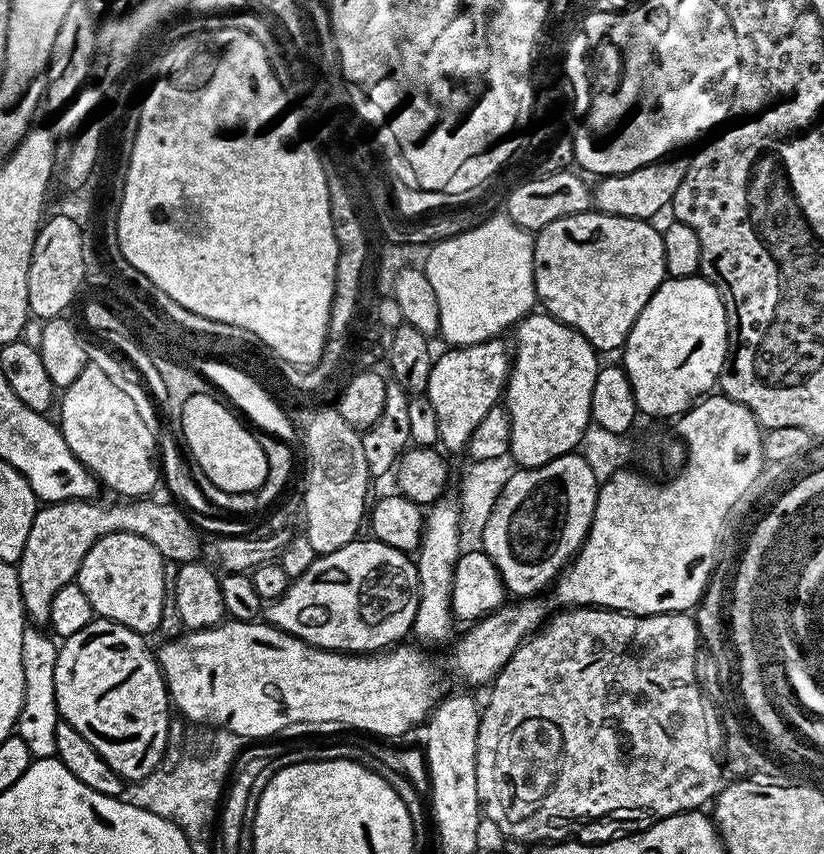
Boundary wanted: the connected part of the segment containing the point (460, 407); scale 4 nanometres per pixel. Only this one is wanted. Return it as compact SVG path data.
M503 339L487 340L481 344L452 346L435 357L430 370L427 398L430 406L434 406L434 415L438 417L438 434L440 444L452 452L463 453L468 447L474 430L478 430L478 422L490 414L490 410L501 403L504 389L508 387L508 374L512 371L512 352L503 344Z

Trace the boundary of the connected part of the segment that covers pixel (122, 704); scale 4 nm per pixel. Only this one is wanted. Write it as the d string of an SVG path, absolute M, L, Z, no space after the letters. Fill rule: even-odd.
M94 618L78 634L63 637L54 668L54 694L57 710L63 723L74 726L94 750L126 782L146 778L161 767L166 750L170 701L164 673L160 671L157 657L148 649L141 633L130 630L113 620Z

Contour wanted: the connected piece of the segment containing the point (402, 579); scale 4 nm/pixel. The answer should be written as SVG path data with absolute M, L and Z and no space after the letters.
M357 538L333 553L317 555L316 560L310 562L310 570L295 577L286 592L270 604L271 623L283 632L329 652L371 654L399 645L411 633L420 605L420 579L409 553L399 552L394 546L386 546L375 538L367 539Z

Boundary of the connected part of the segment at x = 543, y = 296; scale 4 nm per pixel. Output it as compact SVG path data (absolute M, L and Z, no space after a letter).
M589 210L578 214L570 214L566 218L558 218L558 222L550 222L550 226L546 226L542 231L535 233L532 246L534 250L534 286L536 287L536 299L542 305L543 311L547 315L553 316L554 319L561 320L566 326L581 332L592 343L592 347L596 349L597 353L612 352L615 348L616 351L623 349L626 338L630 334L638 314L642 314L642 306L646 306L646 302L650 302L654 290L658 290L658 286L664 283L666 279L664 237L661 229L659 227L656 229L654 225L655 223L647 220L618 218L605 212Z

